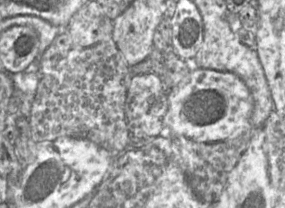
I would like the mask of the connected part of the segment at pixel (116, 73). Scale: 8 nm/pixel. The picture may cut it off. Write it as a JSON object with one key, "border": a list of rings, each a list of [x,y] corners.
{"border":[[[113,38],[92,47],[72,48],[56,66],[40,77],[28,118],[35,142],[53,141],[60,137],[84,137],[107,149],[114,158],[128,148],[129,129],[125,117],[126,96],[133,74]]]}

